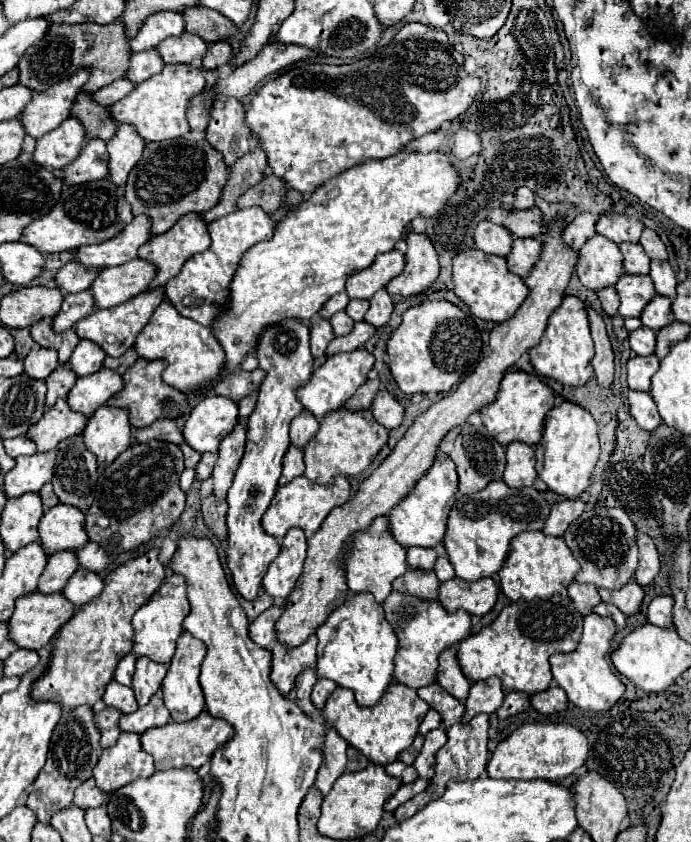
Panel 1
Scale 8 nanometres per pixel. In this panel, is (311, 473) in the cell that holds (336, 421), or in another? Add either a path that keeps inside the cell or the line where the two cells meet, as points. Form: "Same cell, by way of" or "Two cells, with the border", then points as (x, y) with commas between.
Same cell, by way of (339, 451)

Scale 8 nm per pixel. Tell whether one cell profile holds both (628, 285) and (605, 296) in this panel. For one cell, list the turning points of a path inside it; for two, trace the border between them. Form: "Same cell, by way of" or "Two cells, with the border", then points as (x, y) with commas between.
Two cells, with the border (614, 286), (615, 290), (617, 291), (617, 294), (619, 295), (620, 300), (618, 313)

